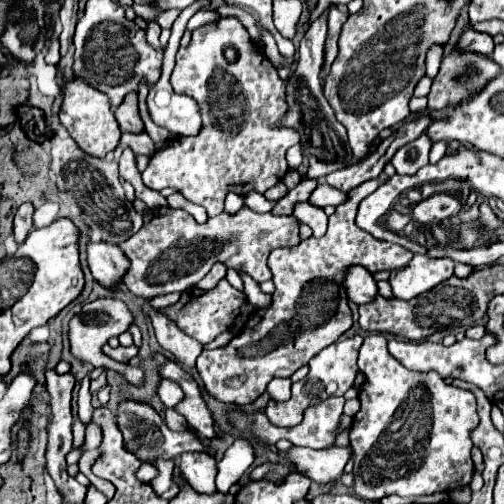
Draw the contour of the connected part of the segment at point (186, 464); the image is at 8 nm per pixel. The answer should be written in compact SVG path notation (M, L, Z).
M186 452L178 462L186 482L202 494L216 492L216 460L208 452Z

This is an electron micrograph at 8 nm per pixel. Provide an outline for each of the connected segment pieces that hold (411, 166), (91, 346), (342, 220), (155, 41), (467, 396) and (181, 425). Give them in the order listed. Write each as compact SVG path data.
M422 134L420 138L416 138L414 142L402 146L394 158L392 164L396 168L398 174L416 174L422 166L428 164L428 152L430 152L432 142L428 140L426 134Z
M98 298L94 302L88 302L82 306L82 314L76 314L70 320L70 328L68 328L68 340L70 340L70 354L80 360L80 362L88 362L94 368L110 368L116 372L122 372L132 384L142 384L144 382L144 372L140 368L134 366L126 366L120 362L110 360L104 352L102 346L106 344L108 338L112 336L120 336L122 332L128 330L128 326L132 324L132 314L126 308L124 302L120 300L112 300L112 298Z
M374 178L350 190L348 202L338 206L330 216L328 232L322 238L308 238L294 248L278 248L270 254L268 266L276 286L272 306L268 310L256 310L244 332L232 338L224 348L206 348L196 360L204 390L212 398L226 404L250 404L266 390L272 378L290 378L322 348L334 344L348 332L352 328L352 312L342 286L342 276L348 266L360 264L370 272L378 272L394 270L410 262L412 252L390 242L374 240L354 224L358 202L372 194L382 182L384 180Z
M155 21L148 22L148 27L145 30L146 40L152 48L160 48L159 36L161 31L161 27Z
M368 334L360 346L360 358L358 358L358 368L360 372L364 372L366 376L366 382L362 384L360 388L360 410L356 412L354 416L354 426L350 430L350 446L352 446L352 460L354 460L354 494L362 500L370 500L370 502L376 502L384 496L390 496L390 494L396 494L396 496L402 496L402 498L418 498L418 496L424 496L424 494L434 494L434 492L450 492L450 490L456 490L456 488L462 488L462 486L468 486L470 480L472 480L472 474L474 474L474 462L470 458L470 450L472 450L472 440L470 440L470 430L478 426L478 414L476 414L476 398L472 392L468 390L462 390L462 388L456 388L452 384L444 384L444 380L436 374L436 372L412 372L412 370L406 370L386 348L386 338L382 334Z
M167 408L165 413L167 419L164 419L164 421L171 430L183 431L188 428L186 419L181 414L178 414L174 408Z

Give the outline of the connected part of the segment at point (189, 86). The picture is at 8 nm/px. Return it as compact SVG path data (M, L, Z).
M228 16L218 26L202 26L192 32L188 48L176 54L172 88L198 102L202 128L198 136L176 136L150 156L142 180L160 191L176 188L186 200L204 206L212 216L224 212L228 192L248 196L252 190L264 194L288 172L286 150L300 142L292 128L272 128L286 112L284 80L264 54L256 52L240 20Z

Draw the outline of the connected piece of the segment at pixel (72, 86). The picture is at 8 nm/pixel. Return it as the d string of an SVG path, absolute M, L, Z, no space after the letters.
M72 80L64 86L64 104L60 110L60 122L70 132L70 136L76 140L76 144L94 158L106 158L106 154L114 152L114 148L120 142L120 128L116 124L116 118L110 110L108 96L98 92L96 88L88 86L82 80Z

